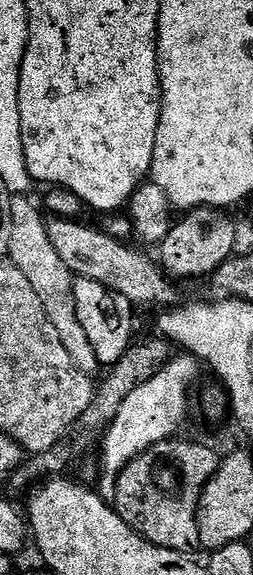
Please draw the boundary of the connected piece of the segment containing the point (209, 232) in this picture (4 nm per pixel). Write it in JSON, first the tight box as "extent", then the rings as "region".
{"extent":[157,208,236,281],"region":[[[192,208],[180,224],[172,223],[169,234],[157,248],[157,260],[163,271],[176,281],[210,277],[215,273],[236,251],[235,228],[227,215],[218,208]]]}

